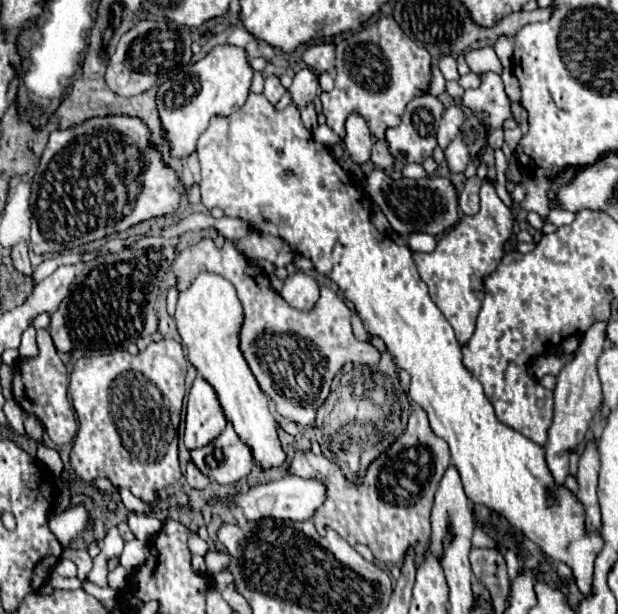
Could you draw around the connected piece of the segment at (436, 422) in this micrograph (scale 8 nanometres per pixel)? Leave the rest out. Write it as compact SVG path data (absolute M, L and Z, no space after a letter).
M250 94L246 104L228 118L212 118L208 130L198 140L198 158L202 204L206 208L218 206L226 216L246 220L256 232L280 236L294 248L294 252L310 258L320 274L332 278L340 286L346 298L354 302L364 328L370 334L380 336L396 366L404 368L412 376L410 398L428 412L434 434L448 442L452 462L462 478L468 500L494 510L498 516L506 518L512 528L520 530L526 538L540 546L552 560L568 564L574 570L574 580L580 592L586 596L592 586L594 560L602 550L600 534L586 532L584 508L572 492L560 486L556 494L548 494L552 474L548 474L544 450L496 418L482 384L462 366L462 350L454 330L438 306L430 300L428 288L412 262L412 250L408 246L398 246L374 228L370 222L372 204L368 196L348 178L338 162L334 162L330 152L302 126L300 110L294 104L288 104L284 110L276 110L264 94Z

